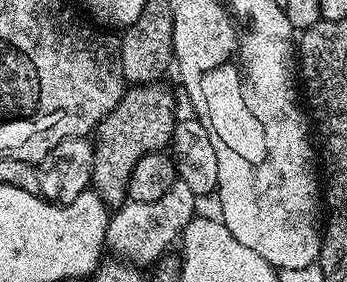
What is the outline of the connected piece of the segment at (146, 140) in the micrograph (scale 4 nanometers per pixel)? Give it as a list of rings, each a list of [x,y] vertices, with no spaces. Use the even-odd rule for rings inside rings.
[[[163,83],[136,85],[128,88],[117,107],[97,127],[95,162],[91,185],[101,200],[108,203],[123,203],[128,200],[127,188],[131,182],[131,172],[146,153],[166,150],[171,144],[175,130],[175,97]]]

